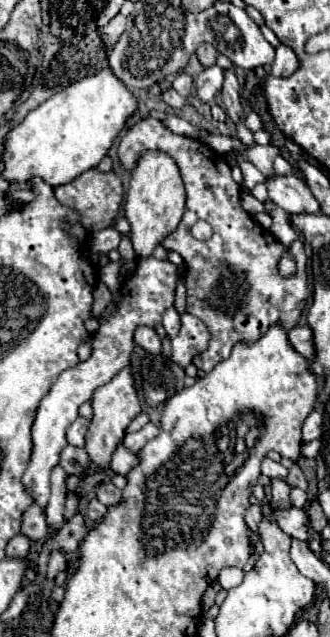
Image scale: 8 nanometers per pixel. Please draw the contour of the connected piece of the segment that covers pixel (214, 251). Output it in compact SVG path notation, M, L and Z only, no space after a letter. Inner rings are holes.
M145 119L127 129L127 133L121 137L117 149L119 165L125 171L133 171L139 157L147 149L167 153L177 163L185 185L187 201L183 219L177 231L163 241L163 247L167 251L177 251L187 265L187 309L191 309L191 315L201 319L211 333L209 347L193 359L193 365L209 373L219 361L231 355L231 349L237 343L255 343L269 331L269 327L277 323L287 331L299 323L301 311L310 295L306 274L308 257L303 241L293 241L297 271L289 277L279 273L279 261L287 247L269 229L257 225L253 217L241 209L239 185L231 179L231 169L225 157L215 153L209 145L193 137L173 135L159 119ZM199 219L213 227L209 241L197 241L189 233L191 225Z

